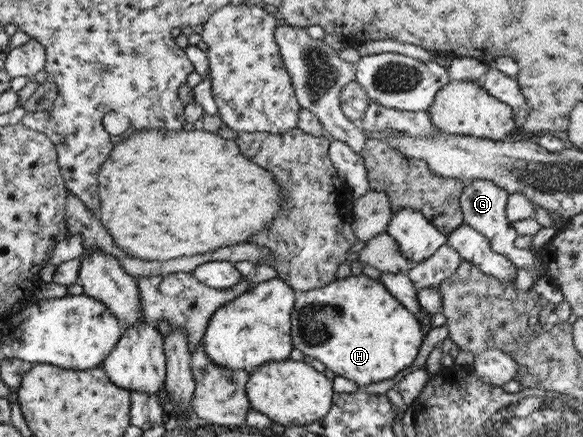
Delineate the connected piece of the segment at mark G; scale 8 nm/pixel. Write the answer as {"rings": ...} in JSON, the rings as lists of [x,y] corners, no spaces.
{"rings":[[[471,180],[466,183],[459,196],[459,206],[462,212],[462,220],[464,224],[469,225],[473,230],[477,230],[479,234],[483,234],[488,240],[490,249],[497,254],[503,254],[511,261],[517,269],[529,270],[538,278],[546,276],[540,259],[533,255],[529,248],[519,249],[513,247],[513,240],[517,237],[517,233],[505,215],[505,202],[508,194],[501,188],[495,187],[493,182],[489,180]]]}

